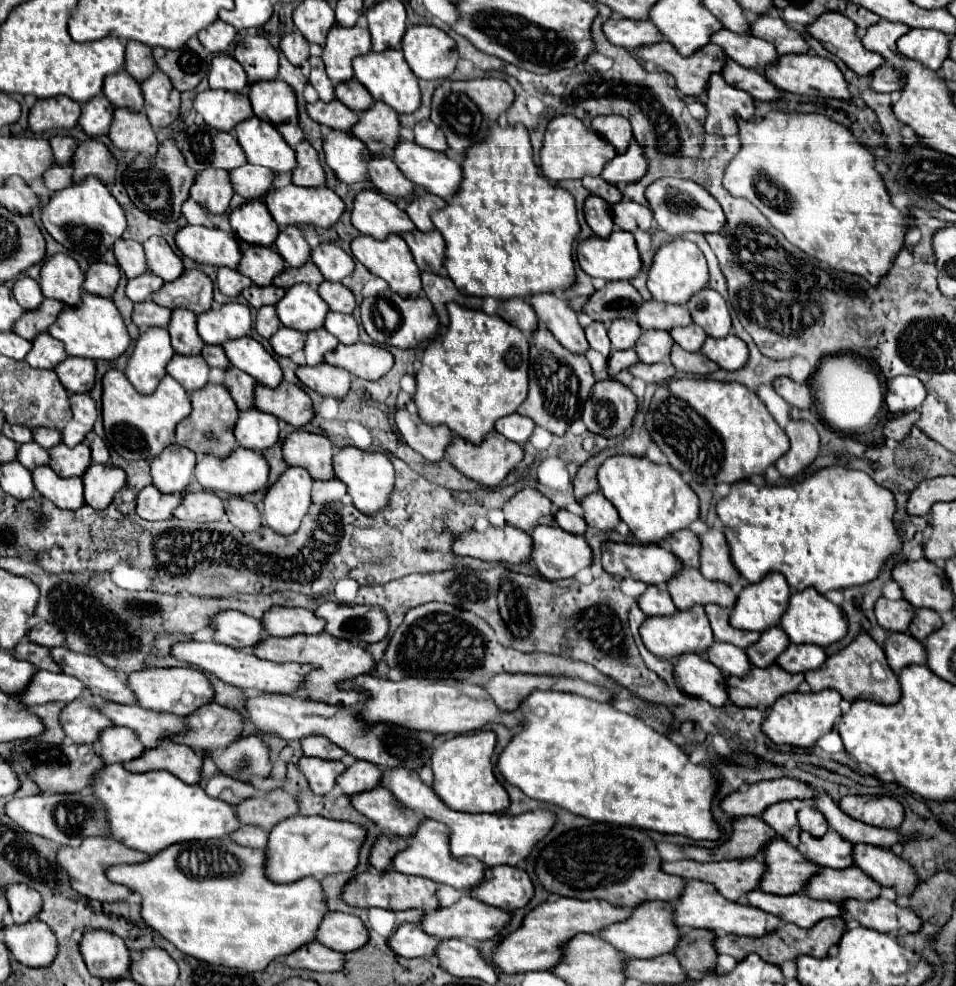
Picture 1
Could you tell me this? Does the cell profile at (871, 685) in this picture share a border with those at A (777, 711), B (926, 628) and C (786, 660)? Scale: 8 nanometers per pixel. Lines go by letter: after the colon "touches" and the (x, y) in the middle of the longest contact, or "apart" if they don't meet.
A: touches (830, 688)
B: apart
C: touches (819, 667)

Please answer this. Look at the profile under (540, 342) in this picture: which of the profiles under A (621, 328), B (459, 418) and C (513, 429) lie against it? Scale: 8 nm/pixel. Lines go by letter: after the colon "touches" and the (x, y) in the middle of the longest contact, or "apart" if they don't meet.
A: apart
B: touches (528, 375)
C: touches (528, 417)

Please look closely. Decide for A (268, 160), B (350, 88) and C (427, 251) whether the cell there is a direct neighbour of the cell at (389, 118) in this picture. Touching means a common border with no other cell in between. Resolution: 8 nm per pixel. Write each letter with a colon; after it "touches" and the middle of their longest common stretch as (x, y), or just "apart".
A: apart
B: touches (367, 109)
C: apart

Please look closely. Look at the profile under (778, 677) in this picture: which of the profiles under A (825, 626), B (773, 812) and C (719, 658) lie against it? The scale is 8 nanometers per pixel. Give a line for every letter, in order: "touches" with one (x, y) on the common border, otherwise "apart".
A: apart
B: apart
C: touches (741, 676)

